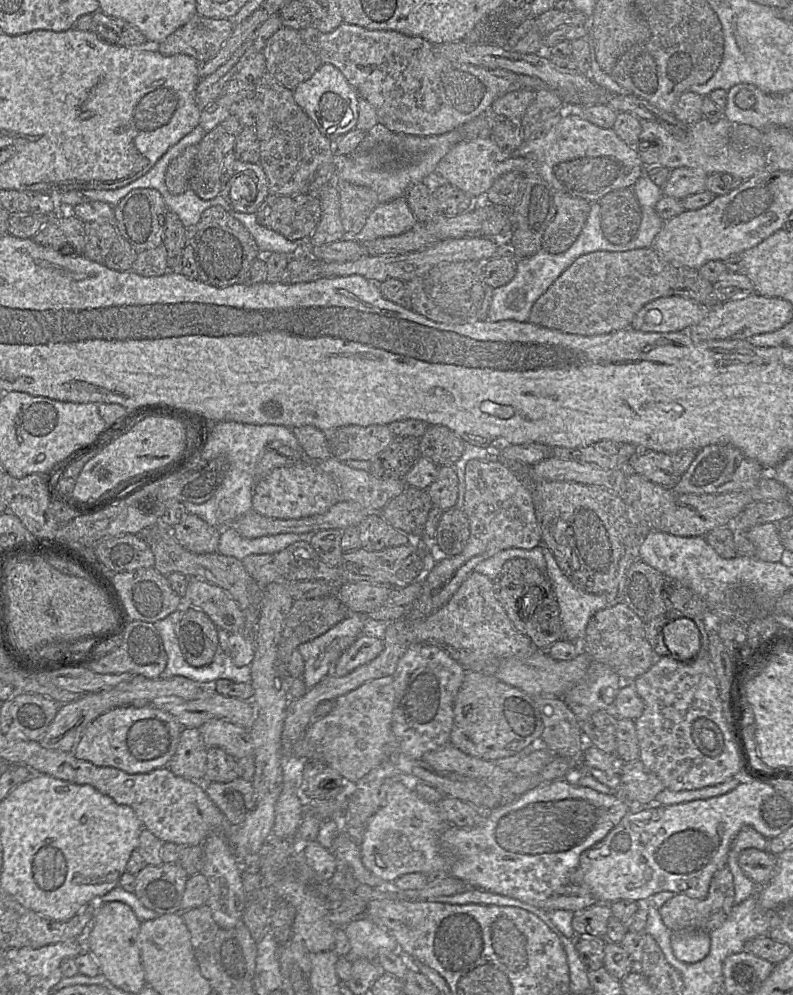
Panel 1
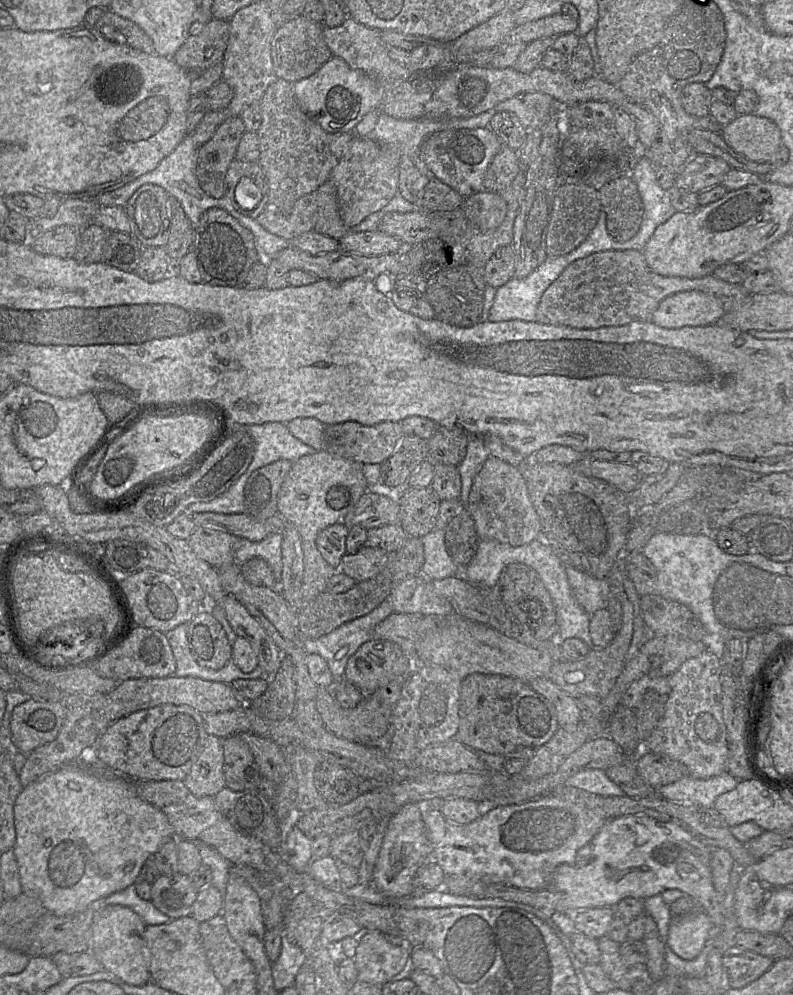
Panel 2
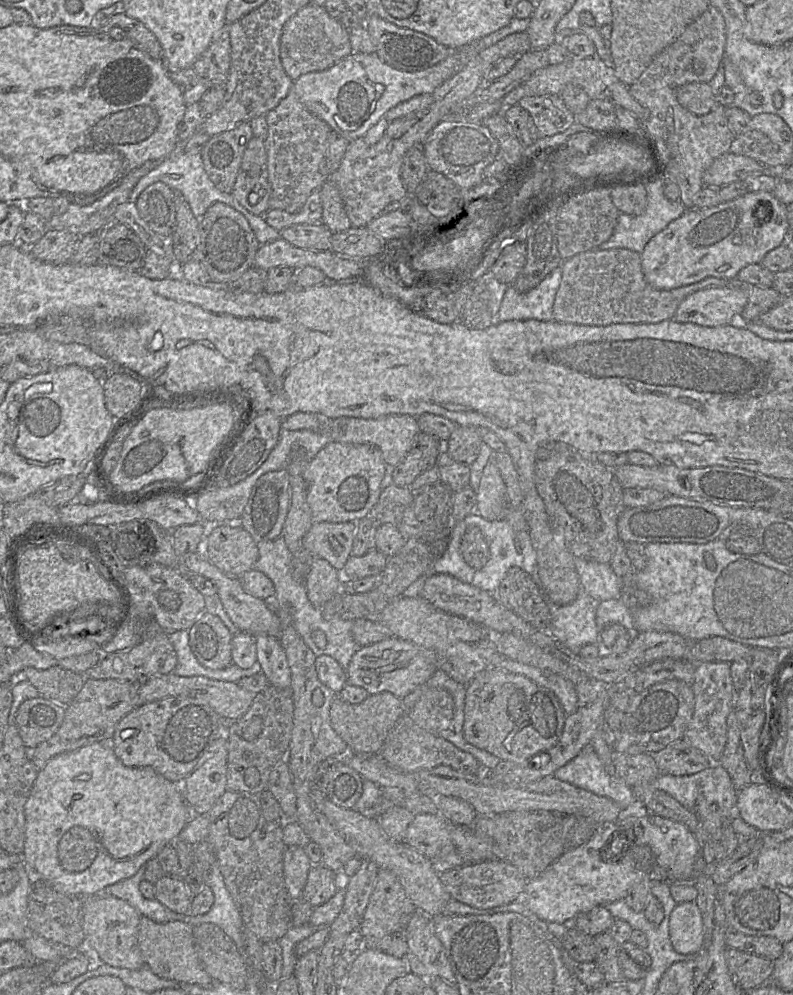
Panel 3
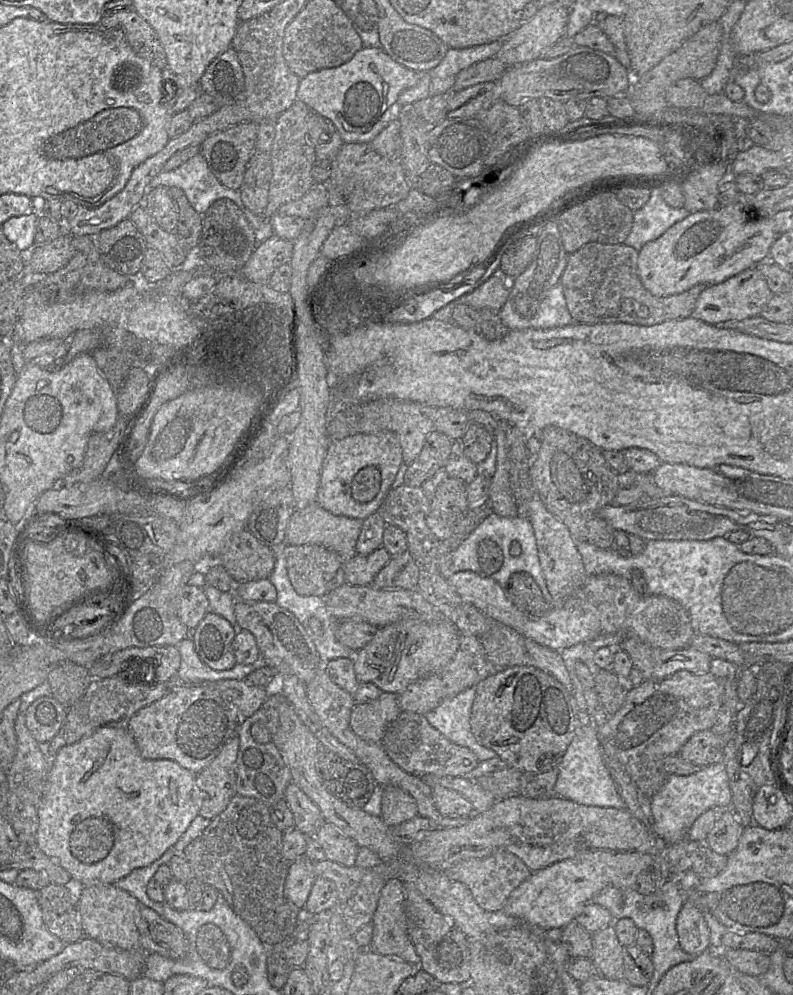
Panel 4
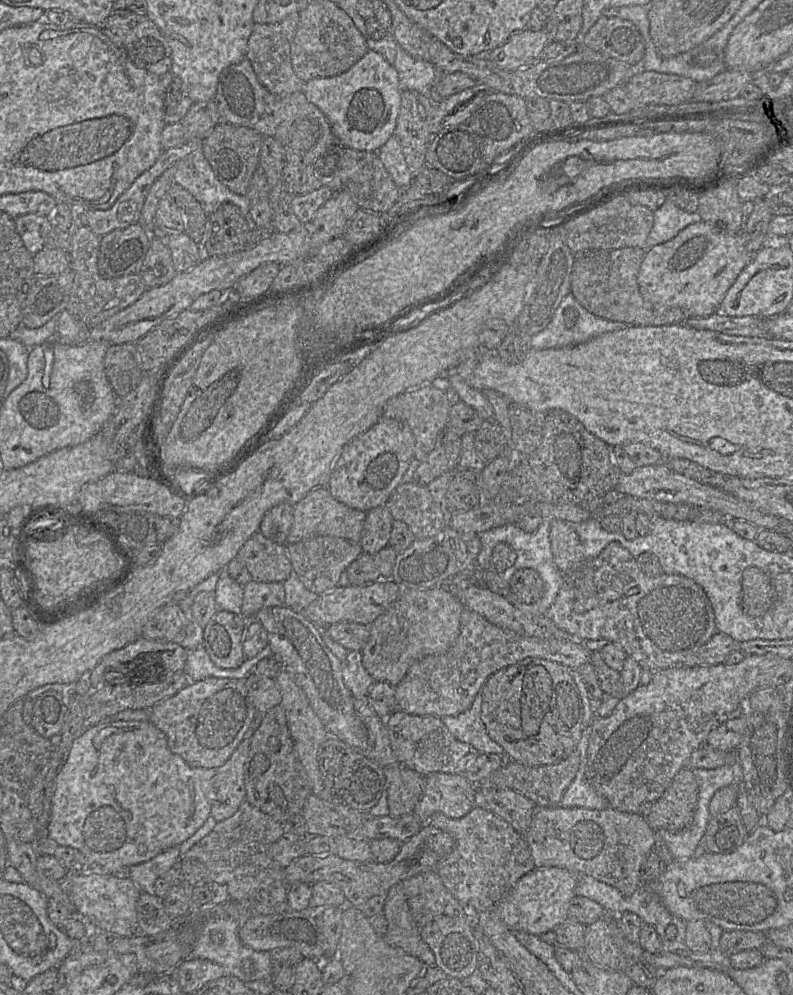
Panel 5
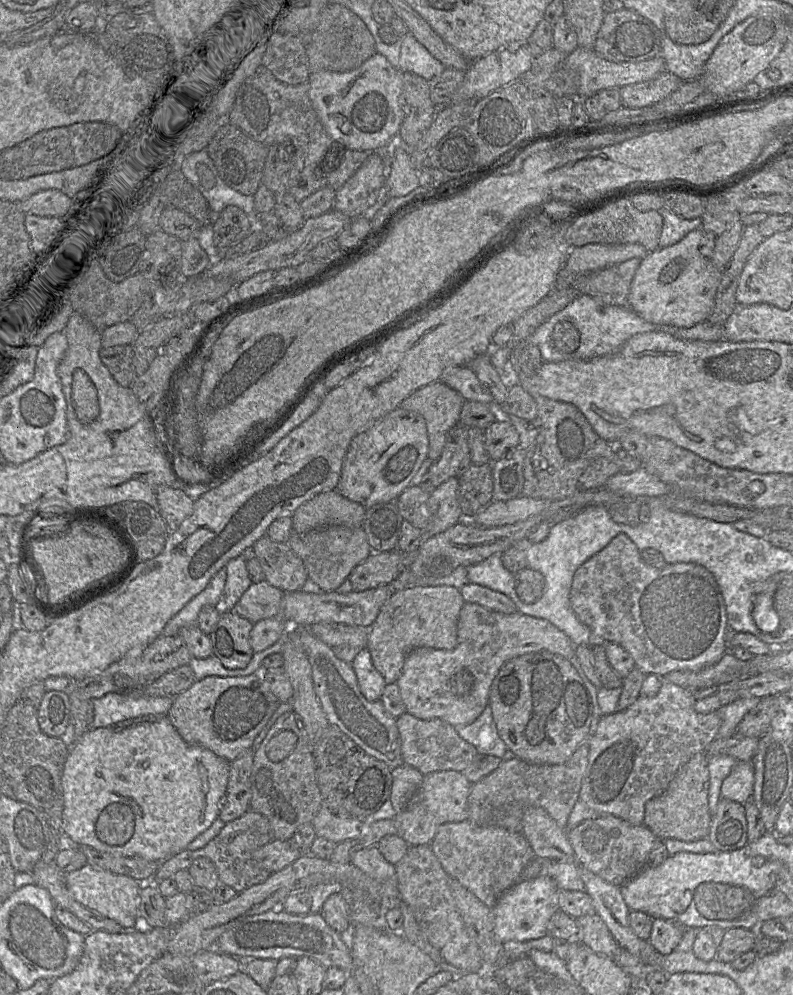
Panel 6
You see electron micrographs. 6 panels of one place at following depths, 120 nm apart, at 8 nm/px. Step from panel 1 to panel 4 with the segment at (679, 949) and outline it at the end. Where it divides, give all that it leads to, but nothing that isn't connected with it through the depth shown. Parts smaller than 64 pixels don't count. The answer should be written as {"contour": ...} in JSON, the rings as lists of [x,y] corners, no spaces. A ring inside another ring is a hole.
{"contour":[[[690,902],[683,904],[676,919],[676,932],[681,949],[693,956],[710,948],[709,929],[703,912]]]}

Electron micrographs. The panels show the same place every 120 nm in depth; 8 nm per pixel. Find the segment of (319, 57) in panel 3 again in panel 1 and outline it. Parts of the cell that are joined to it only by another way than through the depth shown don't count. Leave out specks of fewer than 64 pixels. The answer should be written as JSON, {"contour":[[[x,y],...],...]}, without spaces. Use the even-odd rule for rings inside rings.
{"contour":[[[279,28],[265,43],[263,55],[266,72],[279,83],[292,88],[319,64],[318,56],[305,44],[299,31]]]}

